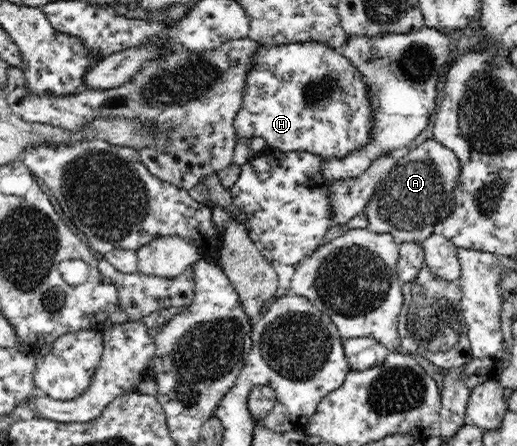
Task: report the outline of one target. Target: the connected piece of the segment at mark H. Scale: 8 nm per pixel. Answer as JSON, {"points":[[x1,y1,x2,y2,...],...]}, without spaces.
{"points":[[320,42,260,45,252,53,251,67,244,79,242,105,233,124,239,138,262,138,270,149,305,151,329,160,356,151,371,138,371,103,362,74,338,49]]}

